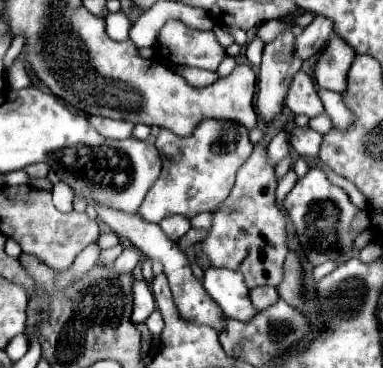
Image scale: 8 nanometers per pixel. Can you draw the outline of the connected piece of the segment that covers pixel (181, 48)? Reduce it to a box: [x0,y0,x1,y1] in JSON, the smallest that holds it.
[156,21,226,71]

